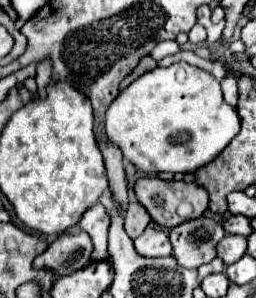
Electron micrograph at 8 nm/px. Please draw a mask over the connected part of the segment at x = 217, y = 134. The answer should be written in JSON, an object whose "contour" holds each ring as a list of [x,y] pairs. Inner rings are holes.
{"contour":[[[176,62],[168,68],[158,66],[146,72],[144,76],[134,80],[126,90],[122,90],[120,96],[106,110],[106,134],[110,142],[120,146],[124,158],[150,176],[156,176],[156,172],[162,170],[172,174],[186,174],[202,168],[228,146],[228,142],[238,134],[238,130],[238,112],[224,102],[220,82],[210,72],[190,66],[188,62]]]}

